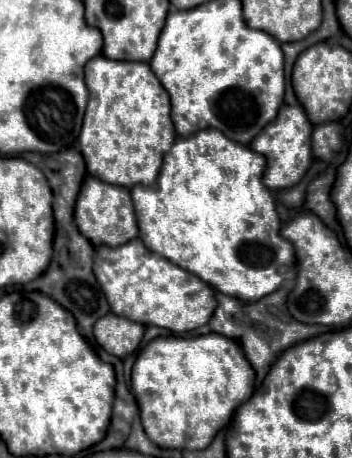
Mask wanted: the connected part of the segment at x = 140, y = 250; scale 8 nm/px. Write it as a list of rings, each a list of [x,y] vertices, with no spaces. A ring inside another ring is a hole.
[[[139,238],[117,248],[99,246],[93,272],[103,288],[111,312],[145,326],[161,326],[175,334],[189,332],[207,324],[217,306],[209,284],[201,282],[195,274],[179,268],[167,258],[153,254]]]

